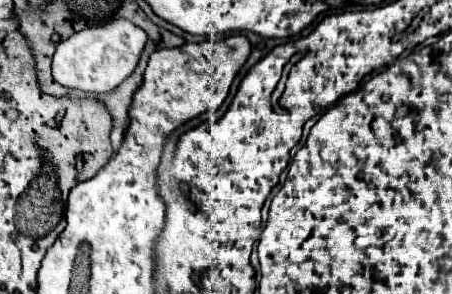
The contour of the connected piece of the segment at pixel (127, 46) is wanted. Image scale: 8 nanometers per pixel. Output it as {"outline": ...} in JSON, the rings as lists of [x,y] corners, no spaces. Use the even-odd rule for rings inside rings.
{"outline":[[[114,20],[106,26],[82,30],[58,44],[52,62],[52,76],[56,82],[68,88],[80,88],[86,92],[108,92],[134,72],[144,44],[146,32],[128,20]]]}

